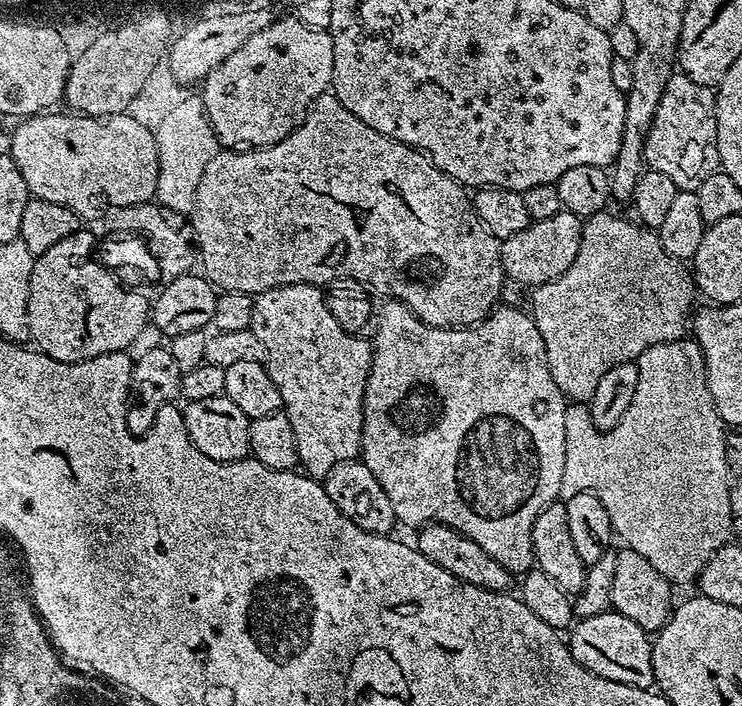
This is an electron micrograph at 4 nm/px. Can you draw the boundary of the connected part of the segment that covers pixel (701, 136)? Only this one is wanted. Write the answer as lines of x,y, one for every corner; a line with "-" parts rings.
674,74
666,82
658,108
650,122
644,142
644,162
670,178
680,190
694,190
703,180
720,168
716,129
716,93
698,86
689,76

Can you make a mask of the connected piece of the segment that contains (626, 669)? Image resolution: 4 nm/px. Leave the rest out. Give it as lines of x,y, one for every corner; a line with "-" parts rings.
609,610
594,614
590,618
579,618
571,625
566,643
574,662
590,670
590,674
598,678
610,678
610,682
622,682
635,688
653,687
652,640
649,633
644,632
642,626
630,622
626,614

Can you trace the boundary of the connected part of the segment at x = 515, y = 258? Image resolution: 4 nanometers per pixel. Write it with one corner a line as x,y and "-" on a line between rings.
561,210
550,218
533,220
518,234
500,241
500,261
505,277
516,284
528,284
529,289
558,278
558,274
570,268
570,262
578,258
580,245
581,217

